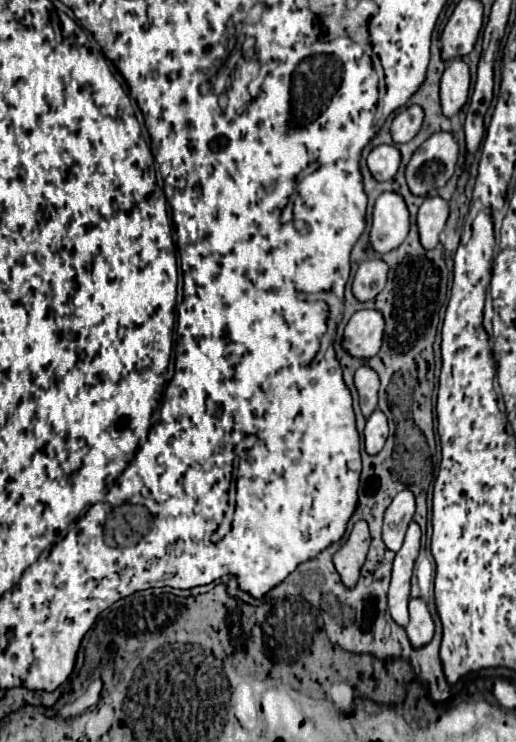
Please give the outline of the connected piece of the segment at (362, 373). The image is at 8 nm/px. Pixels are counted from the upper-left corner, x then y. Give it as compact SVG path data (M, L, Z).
M359 367L355 373L355 387L359 393L359 407L365 417L369 417L377 409L377 391L379 379L371 367Z

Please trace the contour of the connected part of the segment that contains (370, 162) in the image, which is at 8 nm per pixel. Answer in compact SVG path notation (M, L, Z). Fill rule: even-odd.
M377 145L367 155L367 167L377 181L389 181L395 177L401 163L401 155L393 145Z

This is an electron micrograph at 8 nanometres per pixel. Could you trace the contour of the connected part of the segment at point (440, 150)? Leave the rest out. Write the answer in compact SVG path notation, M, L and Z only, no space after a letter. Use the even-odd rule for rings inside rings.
M433 133L427 141L421 143L405 167L405 181L409 191L423 197L435 189L445 187L455 171L457 155L459 147L451 133Z

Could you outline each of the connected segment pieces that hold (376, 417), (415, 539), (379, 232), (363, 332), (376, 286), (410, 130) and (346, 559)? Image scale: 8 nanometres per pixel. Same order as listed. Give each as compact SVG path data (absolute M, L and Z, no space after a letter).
M377 409L377 411L367 419L367 425L365 425L365 431L363 431L365 449L367 449L369 455L377 455L377 453L383 449L385 439L387 439L387 433L389 433L387 417Z
M413 521L407 529L403 547L395 555L393 561L393 577L391 577L391 587L389 587L389 613L393 621L401 627L407 627L409 615L407 615L407 603L409 603L409 589L411 589L411 573L413 573L413 563L419 553L419 539L421 539L421 529Z
M381 193L373 209L373 225L369 231L369 245L377 253L397 249L409 233L409 211L401 195Z
M361 309L345 325L341 345L351 357L369 359L369 357L377 355L377 351L381 347L383 327L385 327L385 323L383 323L379 311Z
M371 259L361 263L351 285L355 299L365 303L371 301L375 295L379 295L385 287L385 275L387 275L387 267L383 261Z
M411 105L395 115L391 123L391 139L393 143L407 143L417 135L423 123L423 109L419 105Z
M357 521L347 543L335 553L333 563L341 575L341 581L347 589L353 589L357 579L359 579L359 571L365 563L365 555L369 549L369 527L365 521Z

